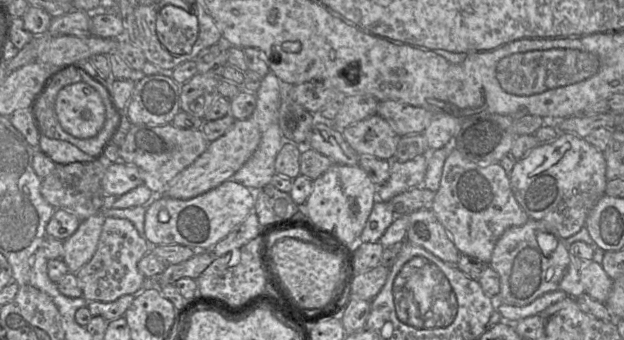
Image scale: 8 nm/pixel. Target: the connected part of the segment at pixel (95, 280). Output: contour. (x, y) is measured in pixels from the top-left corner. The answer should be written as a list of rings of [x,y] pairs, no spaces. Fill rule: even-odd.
[[[105,218],[94,255],[75,273],[82,297],[87,301],[112,302],[124,295],[138,294],[147,285],[147,279],[138,270],[138,262],[149,251],[147,239],[139,236],[129,220]]]

